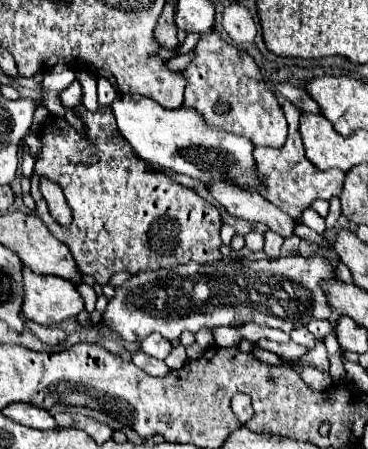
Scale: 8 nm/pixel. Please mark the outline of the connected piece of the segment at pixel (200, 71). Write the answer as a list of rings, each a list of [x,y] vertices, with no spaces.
[[[202,33],[192,51],[194,59],[182,71],[182,77],[186,79],[182,105],[194,107],[206,119],[208,127],[222,127],[226,133],[250,139],[254,145],[282,147],[288,133],[286,119],[254,59],[246,51],[226,43],[218,33]]]

